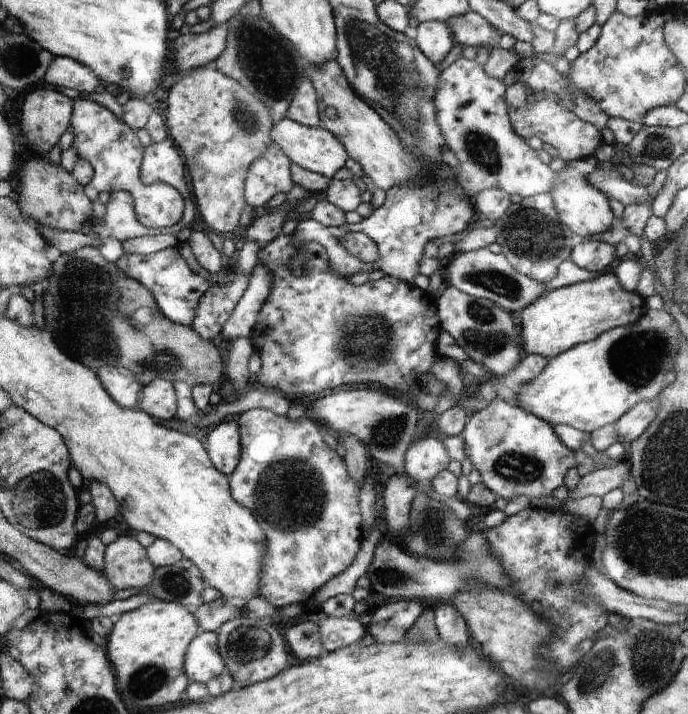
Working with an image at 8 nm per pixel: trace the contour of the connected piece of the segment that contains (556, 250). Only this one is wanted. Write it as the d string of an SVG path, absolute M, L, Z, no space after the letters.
M550 193L523 198L520 204L512 203L494 226L497 243L502 254L518 271L538 282L550 282L557 273L560 263L571 255L577 237L559 219Z

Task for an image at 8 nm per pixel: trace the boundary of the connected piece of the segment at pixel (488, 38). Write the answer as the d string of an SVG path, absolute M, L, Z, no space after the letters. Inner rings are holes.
M473 10L460 16L453 16L448 22L454 31L454 38L458 39L462 47L474 46L488 52L494 38L501 36L485 18Z

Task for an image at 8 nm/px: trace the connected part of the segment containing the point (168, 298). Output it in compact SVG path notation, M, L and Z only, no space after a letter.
M168 247L151 255L123 254L118 258L116 265L127 277L141 282L148 288L166 318L176 324L192 327L198 301L210 284L200 277L200 274L190 269L186 260L180 255L178 247Z

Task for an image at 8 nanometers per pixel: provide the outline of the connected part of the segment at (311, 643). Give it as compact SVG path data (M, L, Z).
M312 621L300 622L290 627L286 632L286 642L299 662L318 658L324 653L320 626Z

